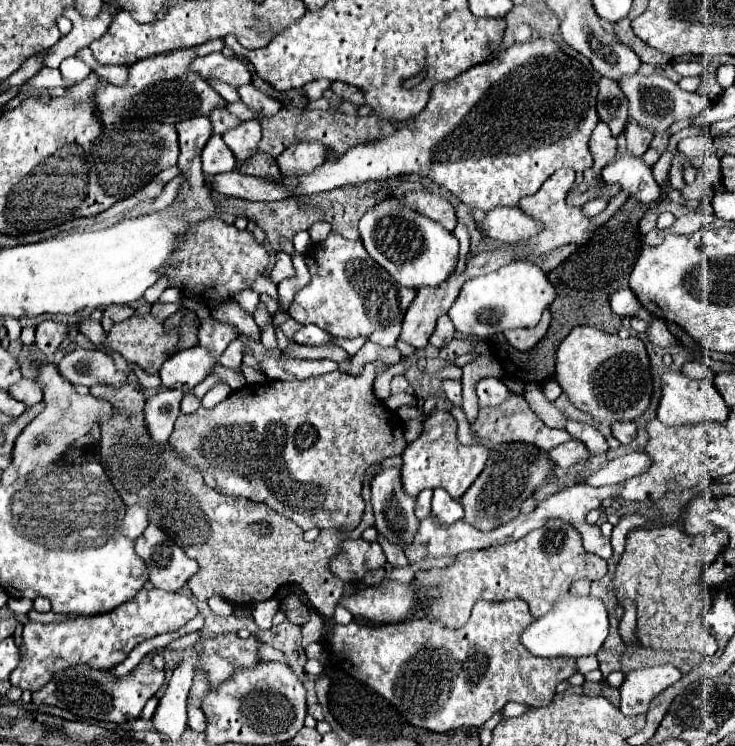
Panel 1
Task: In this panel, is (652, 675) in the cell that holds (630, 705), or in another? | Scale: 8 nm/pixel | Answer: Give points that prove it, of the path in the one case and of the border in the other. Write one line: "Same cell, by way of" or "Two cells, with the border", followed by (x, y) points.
Same cell, by way of (632, 699)

